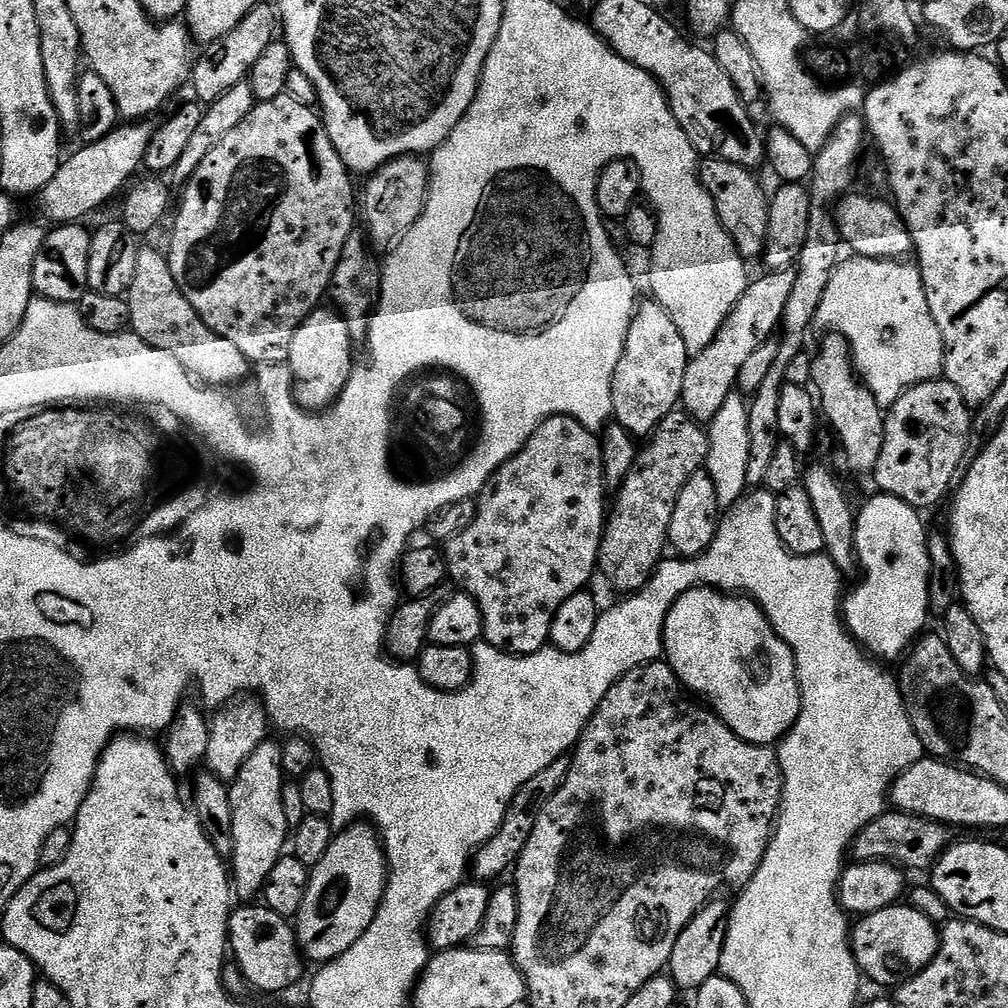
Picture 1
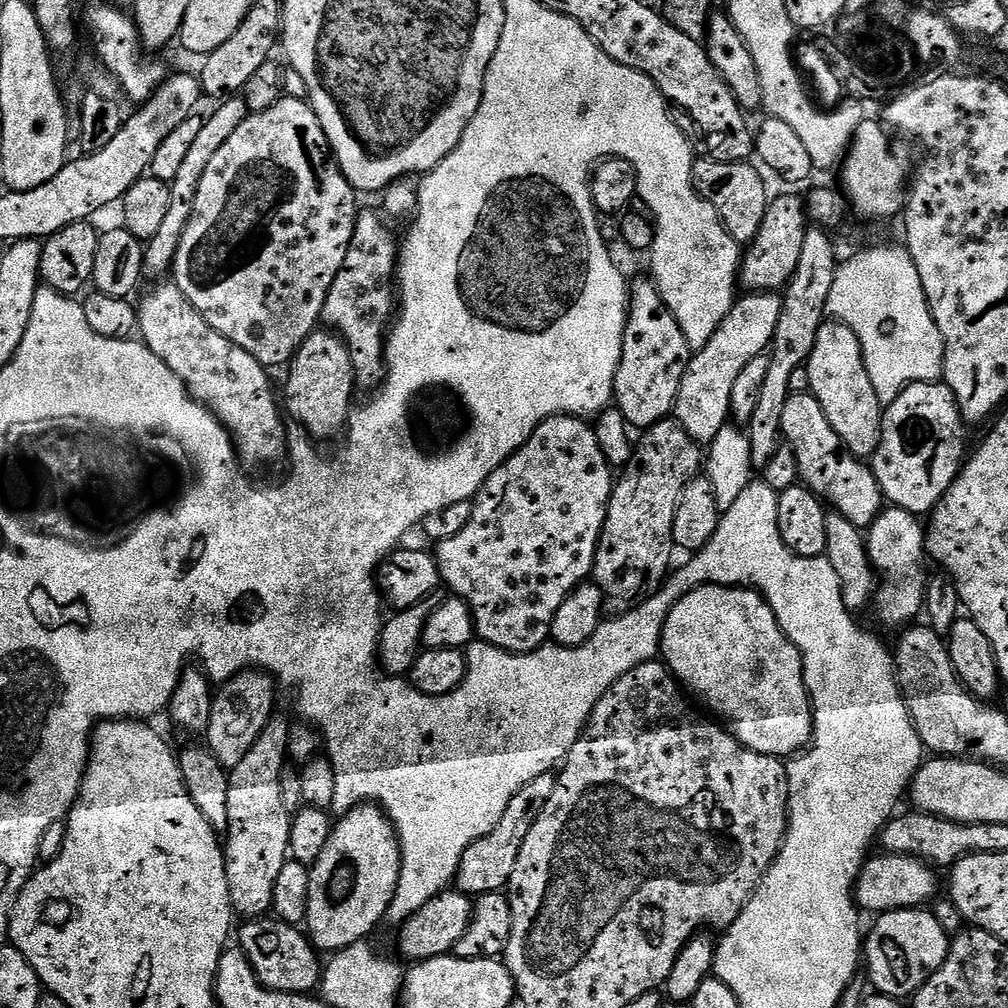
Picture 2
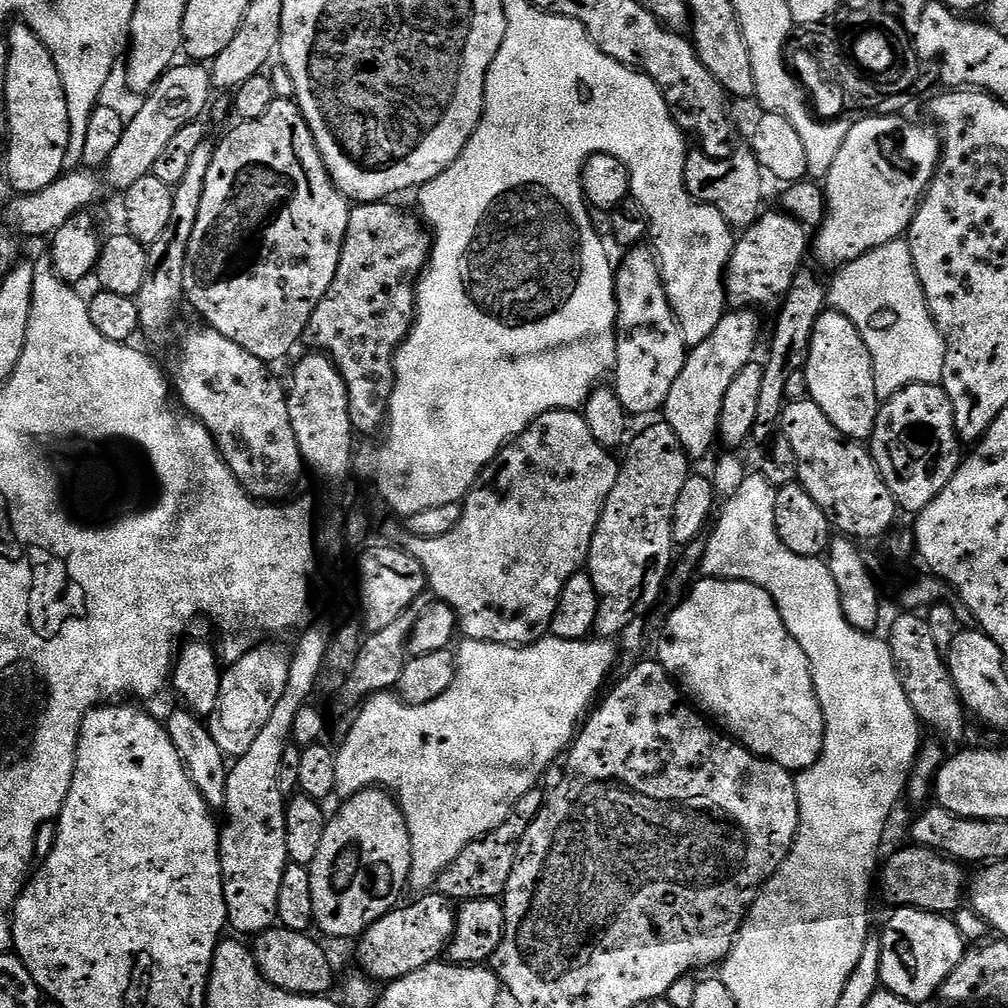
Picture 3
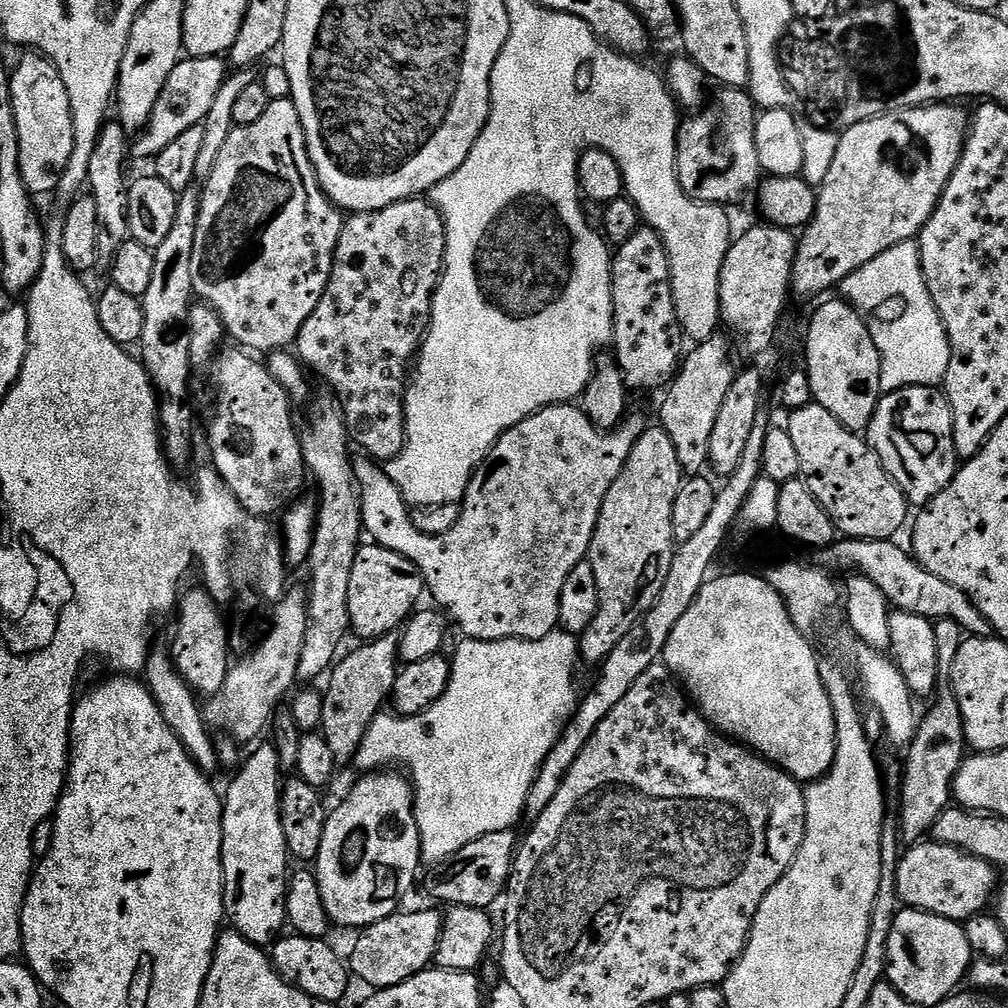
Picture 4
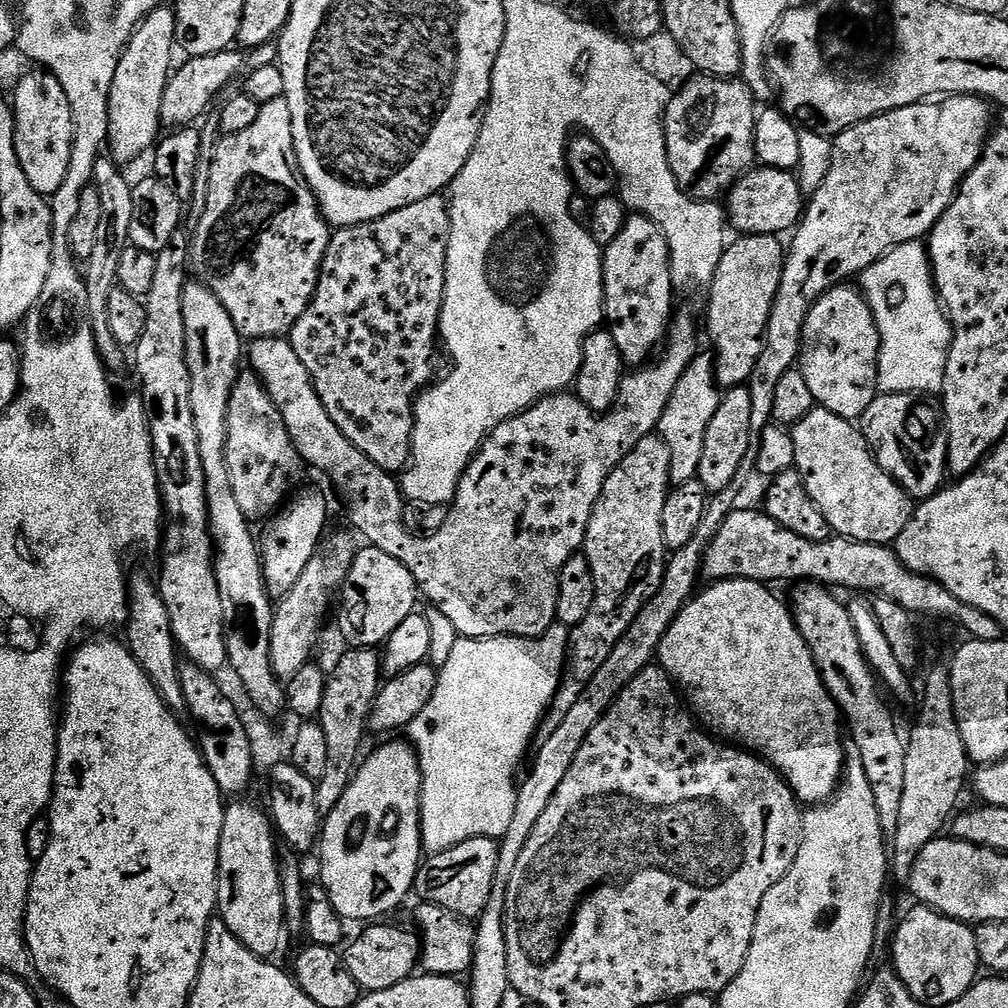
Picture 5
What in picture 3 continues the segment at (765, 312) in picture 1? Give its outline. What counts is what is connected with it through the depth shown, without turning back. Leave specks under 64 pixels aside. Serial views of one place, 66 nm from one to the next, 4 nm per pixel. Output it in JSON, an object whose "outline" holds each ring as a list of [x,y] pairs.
{"outline":[[[751,308],[725,311],[710,338],[691,345],[682,371],[678,373],[674,386],[670,386],[670,395],[662,409],[662,420],[670,426],[670,430],[674,430],[674,434],[678,434],[678,442],[682,442],[682,450],[689,461],[696,462],[710,455],[712,447],[717,447],[722,401],[726,398],[730,382],[738,378],[738,370],[753,363],[755,356],[752,355],[760,344],[760,316],[759,311]]]}

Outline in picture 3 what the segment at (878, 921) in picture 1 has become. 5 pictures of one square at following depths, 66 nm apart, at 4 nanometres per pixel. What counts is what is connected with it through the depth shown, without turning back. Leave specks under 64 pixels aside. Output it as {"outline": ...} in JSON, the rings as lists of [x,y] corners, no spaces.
{"outline":[[[897,907],[896,912],[888,920],[884,932],[879,933],[882,946],[882,966],[880,967],[880,982],[887,991],[898,994],[906,1002],[920,1006],[927,1002],[931,996],[935,997],[940,988],[954,974],[954,966],[962,962],[966,951],[966,941],[959,932],[958,926],[952,918],[938,912],[923,912],[921,908]]]}

